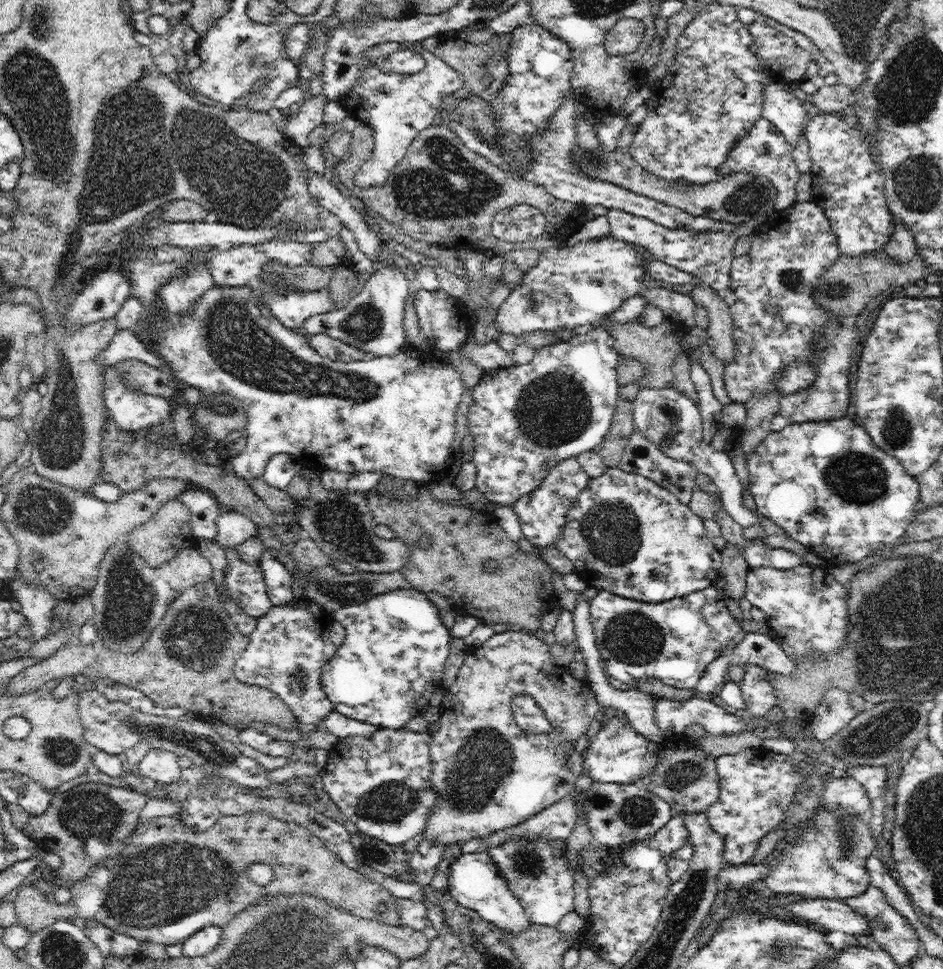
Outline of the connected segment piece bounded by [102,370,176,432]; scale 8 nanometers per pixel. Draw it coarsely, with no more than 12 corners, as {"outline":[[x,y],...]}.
{"outline":[[108,370],[103,399],[117,428],[145,432],[172,418],[176,406],[132,391]]}

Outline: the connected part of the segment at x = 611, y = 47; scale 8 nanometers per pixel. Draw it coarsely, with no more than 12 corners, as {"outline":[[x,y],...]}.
{"outline":[[624,17],[605,36],[610,56],[631,56],[644,35],[641,20]]}

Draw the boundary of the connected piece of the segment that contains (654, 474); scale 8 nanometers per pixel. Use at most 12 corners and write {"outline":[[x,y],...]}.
{"outline":[[638,430],[619,467],[689,504],[699,472]]}

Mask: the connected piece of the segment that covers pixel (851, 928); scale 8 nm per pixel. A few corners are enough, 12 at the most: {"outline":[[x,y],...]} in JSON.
{"outline":[[808,899],[786,907],[794,918],[825,932],[868,934],[868,917],[836,899]]}

